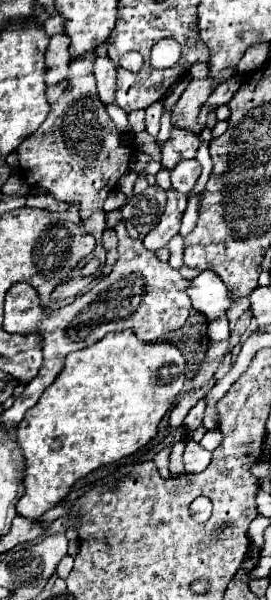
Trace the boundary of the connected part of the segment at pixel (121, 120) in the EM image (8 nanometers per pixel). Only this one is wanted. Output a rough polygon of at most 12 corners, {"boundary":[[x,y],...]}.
{"boundary":[[107,104],[107,114],[123,134],[133,134],[117,104]]}

